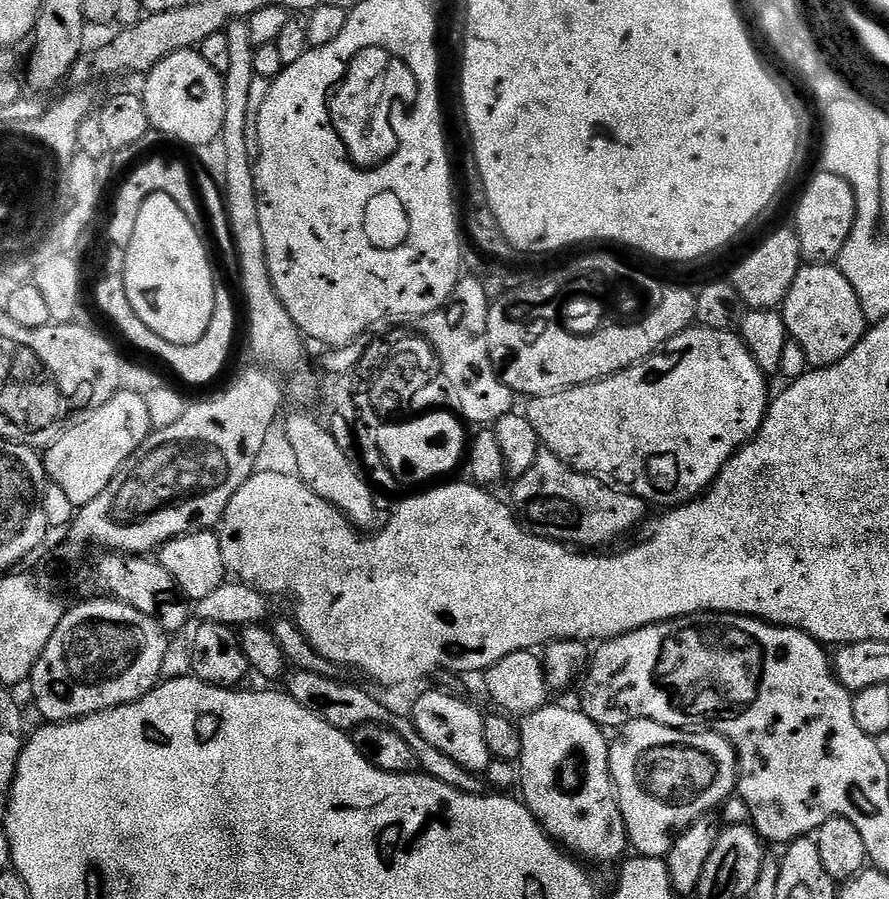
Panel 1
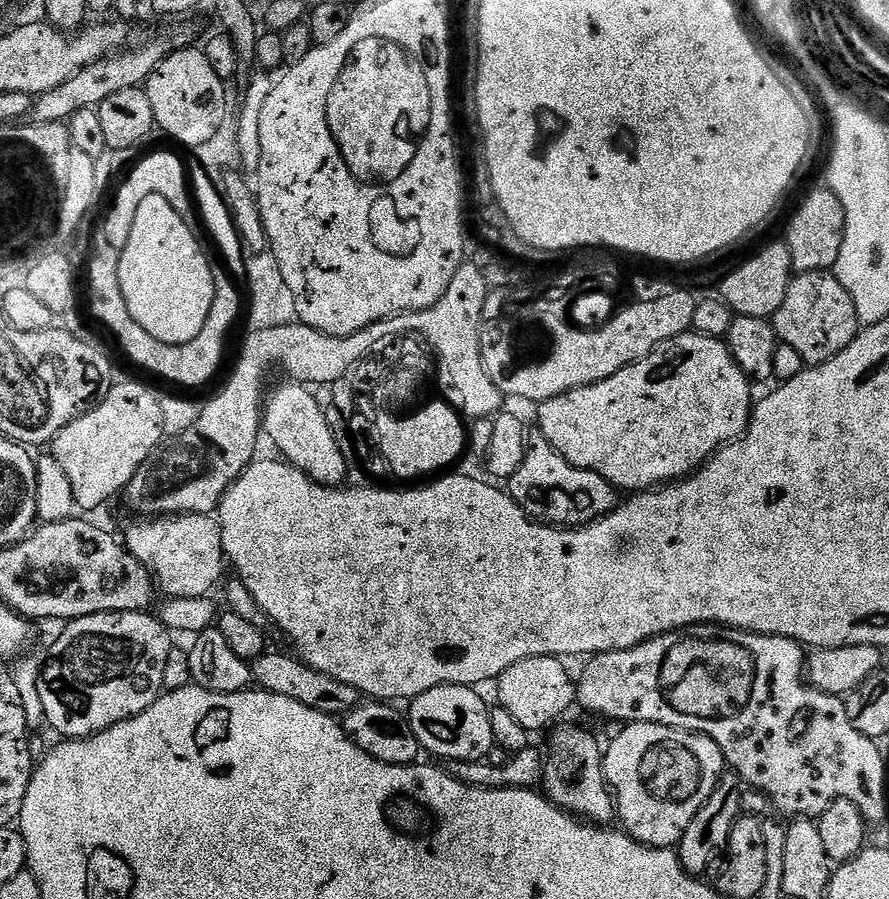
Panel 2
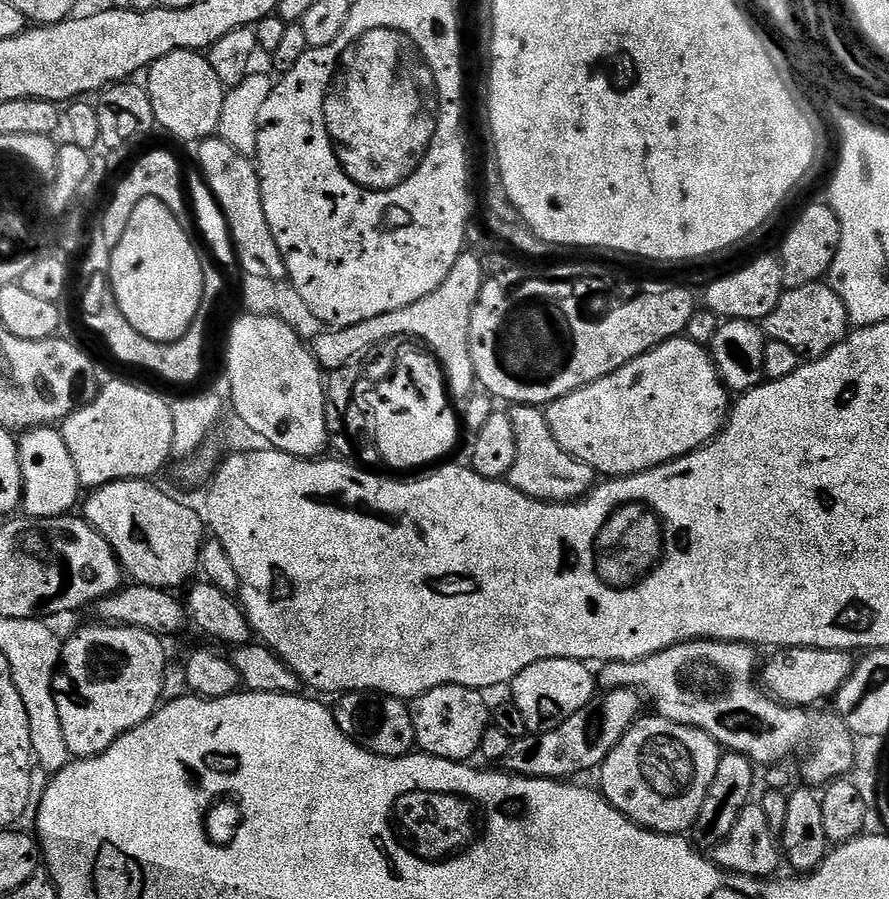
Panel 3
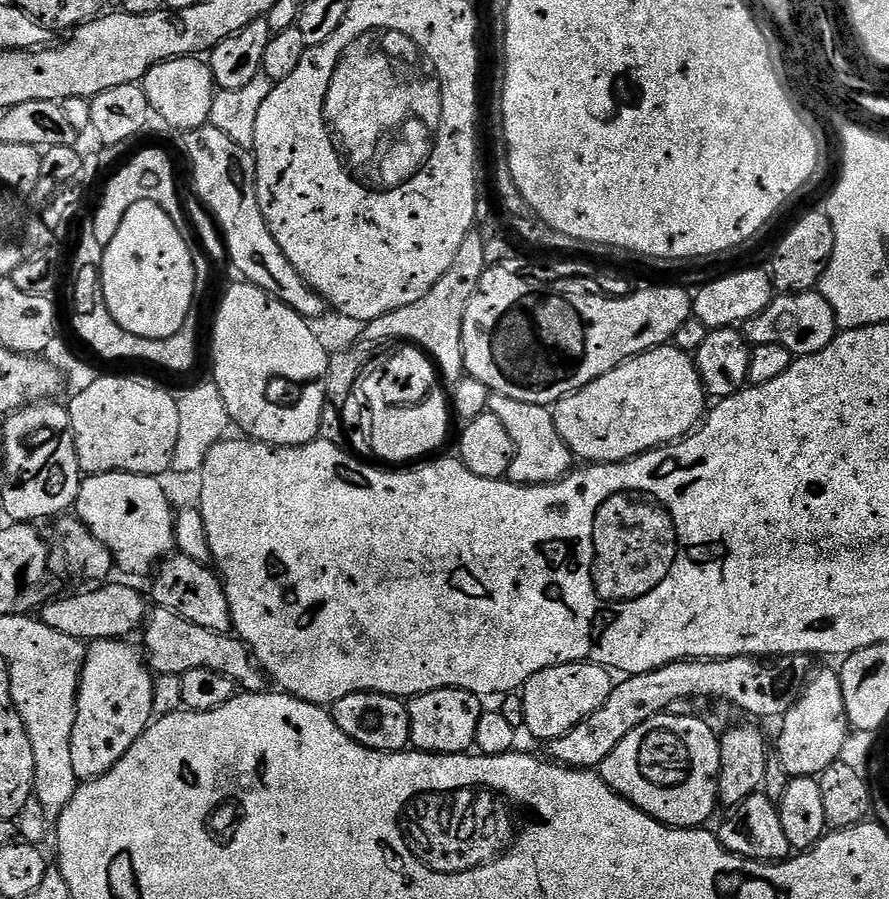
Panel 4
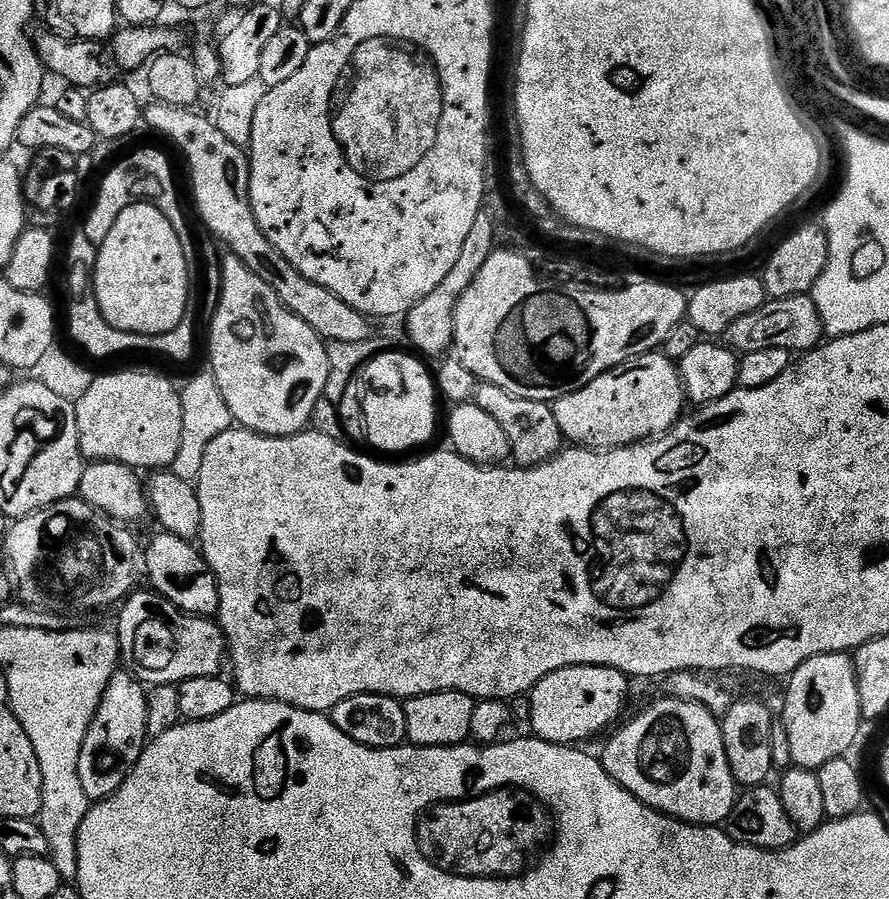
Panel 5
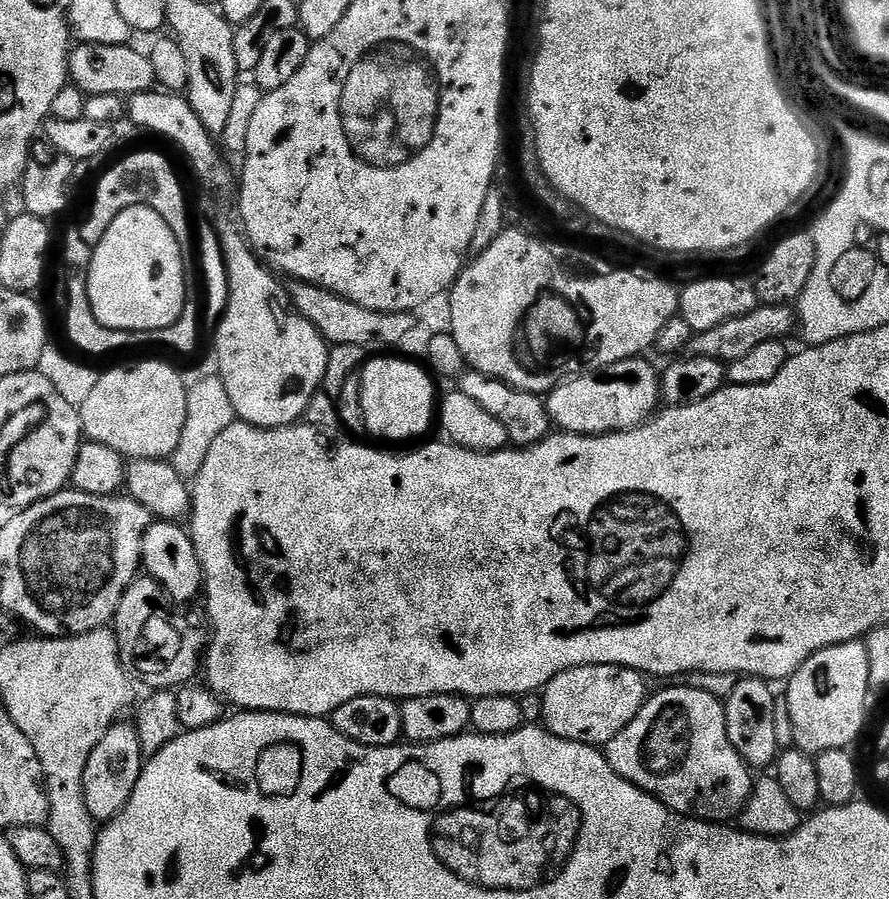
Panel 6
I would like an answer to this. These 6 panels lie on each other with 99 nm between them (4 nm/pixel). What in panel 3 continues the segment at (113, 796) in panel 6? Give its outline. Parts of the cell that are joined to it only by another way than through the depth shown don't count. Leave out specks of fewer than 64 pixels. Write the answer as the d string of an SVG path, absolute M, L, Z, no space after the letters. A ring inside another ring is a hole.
M96 622L93 628L84 628L62 644L62 671L52 682L54 702L58 706L58 722L62 722L62 734L73 757L102 754L122 734L134 730L146 718L156 713L162 703L162 678L164 677L165 641L159 635L145 629L113 626Z

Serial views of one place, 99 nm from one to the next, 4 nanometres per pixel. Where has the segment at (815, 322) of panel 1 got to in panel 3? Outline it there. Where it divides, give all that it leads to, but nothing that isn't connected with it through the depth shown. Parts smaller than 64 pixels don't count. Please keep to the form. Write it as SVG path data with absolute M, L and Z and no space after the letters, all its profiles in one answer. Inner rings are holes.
M827 282L787 289L780 297L778 306L774 306L771 314L762 321L762 327L768 340L783 342L809 361L826 355L843 342L850 331L846 306L842 306L842 298L834 294L831 284Z

